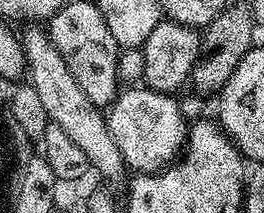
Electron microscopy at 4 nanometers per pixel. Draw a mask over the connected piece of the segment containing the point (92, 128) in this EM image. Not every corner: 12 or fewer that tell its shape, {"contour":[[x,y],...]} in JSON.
{"contour":[[48,31],[23,32],[27,80],[101,176],[127,165]]}

